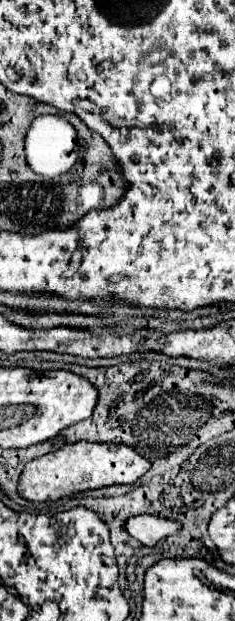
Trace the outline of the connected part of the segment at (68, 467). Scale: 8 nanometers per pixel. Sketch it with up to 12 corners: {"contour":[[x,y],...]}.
{"contour":[[76,442],[28,462],[18,490],[46,502],[134,484],[152,462],[128,444]]}

